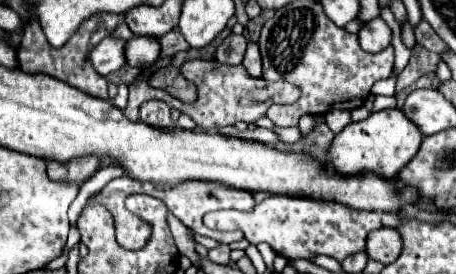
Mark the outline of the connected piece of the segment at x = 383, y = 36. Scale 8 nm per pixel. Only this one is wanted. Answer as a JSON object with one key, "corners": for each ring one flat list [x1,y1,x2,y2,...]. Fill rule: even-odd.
{"corners":[[375,18,371,22,367,22,361,30,359,30,359,44,363,50,375,54,385,50,391,44,391,28,387,26,387,22,383,18]]}

